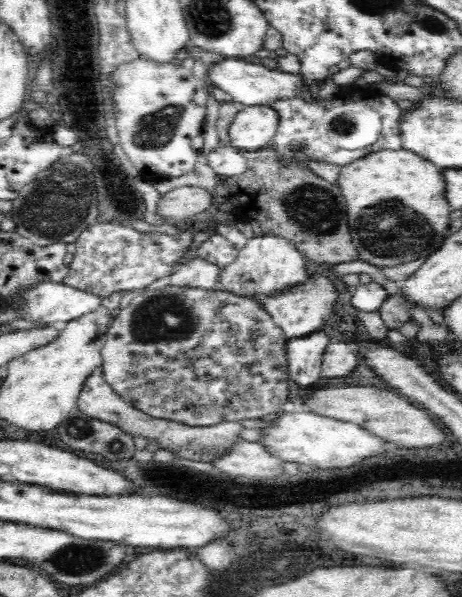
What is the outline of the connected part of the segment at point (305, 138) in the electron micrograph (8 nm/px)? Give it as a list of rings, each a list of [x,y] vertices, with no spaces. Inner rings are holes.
[[[298,80],[290,97],[270,98],[265,104],[278,115],[278,126],[271,144],[304,162],[344,168],[370,153],[402,150],[405,146],[402,128],[408,110],[400,108],[396,99],[379,92],[376,86],[356,88],[345,94],[339,91],[337,97],[324,100],[319,94],[314,96],[309,86]]]

